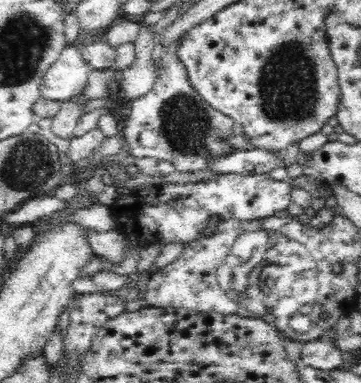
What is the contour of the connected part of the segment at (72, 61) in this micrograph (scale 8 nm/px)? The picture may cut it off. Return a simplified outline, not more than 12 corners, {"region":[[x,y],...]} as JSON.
{"region":[[80,44],[67,45],[46,70],[41,97],[78,96],[93,71]]}

